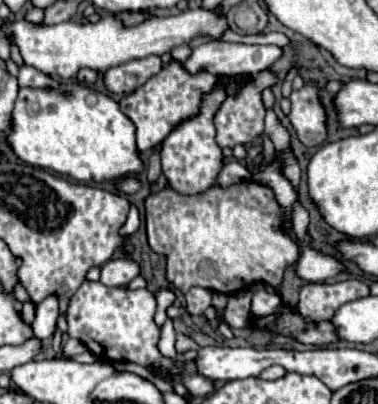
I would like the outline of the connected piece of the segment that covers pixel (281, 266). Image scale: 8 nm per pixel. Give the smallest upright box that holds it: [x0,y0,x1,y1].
[145,180,299,296]

